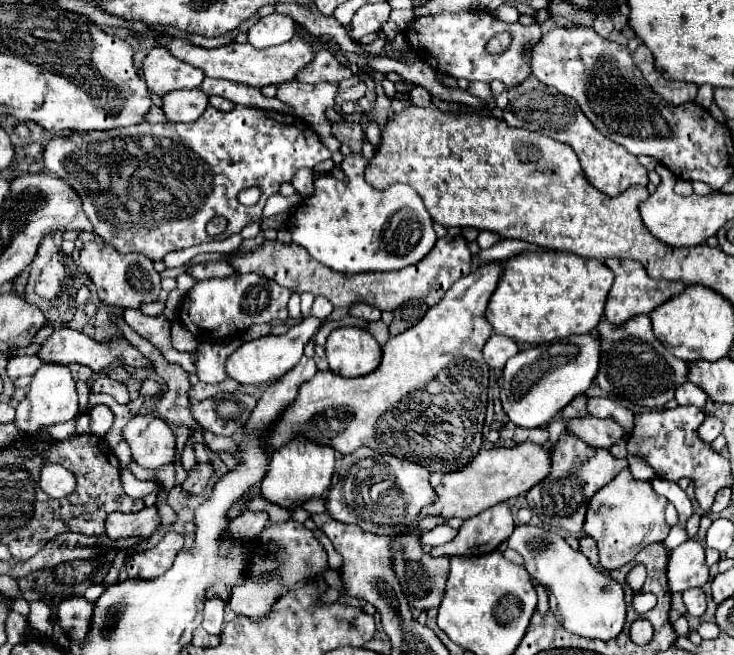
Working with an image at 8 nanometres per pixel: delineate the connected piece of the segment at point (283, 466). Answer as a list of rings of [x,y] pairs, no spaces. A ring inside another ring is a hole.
[[[293,438],[293,442],[287,442],[279,450],[271,454],[269,470],[261,482],[261,494],[281,508],[289,510],[301,506],[301,502],[313,498],[313,496],[325,496],[325,492],[331,488],[331,476],[333,476],[333,464],[335,464],[335,450],[325,448],[317,442],[309,442],[309,438]]]

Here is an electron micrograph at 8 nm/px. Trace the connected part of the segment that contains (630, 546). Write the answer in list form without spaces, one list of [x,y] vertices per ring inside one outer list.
[[[621,470],[609,484],[605,484],[589,502],[587,518],[583,530],[597,542],[599,560],[605,570],[617,570],[631,562],[639,550],[653,542],[663,542],[669,534],[669,524],[665,522],[667,498],[655,494],[651,482],[633,480],[631,472]]]

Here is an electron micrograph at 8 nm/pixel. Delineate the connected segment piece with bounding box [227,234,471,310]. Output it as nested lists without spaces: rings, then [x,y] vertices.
[[[443,236],[437,240],[435,248],[417,264],[403,268],[401,272],[365,272],[365,274],[343,274],[327,268],[325,264],[317,262],[307,254],[303,246],[297,244],[285,244],[279,240],[265,240],[257,250],[253,252],[233,252],[227,260],[239,274],[245,272],[257,272],[265,274],[267,278],[273,278],[283,288],[289,288],[291,292],[303,294],[311,292],[315,296],[325,296],[333,306],[349,308],[355,302],[367,302],[377,306],[379,310],[395,310],[403,302],[409,300],[421,300],[429,306],[437,304],[445,292],[463,276],[471,272],[471,252],[467,248],[467,242],[463,236]]]

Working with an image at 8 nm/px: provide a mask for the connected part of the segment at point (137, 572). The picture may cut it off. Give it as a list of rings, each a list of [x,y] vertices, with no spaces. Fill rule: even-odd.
[[[169,532],[151,550],[143,550],[143,552],[131,554],[127,558],[127,564],[125,564],[129,578],[147,578],[147,580],[153,580],[153,578],[165,574],[165,570],[169,570],[173,566],[173,560],[181,552],[183,544],[185,544],[183,534]]]

